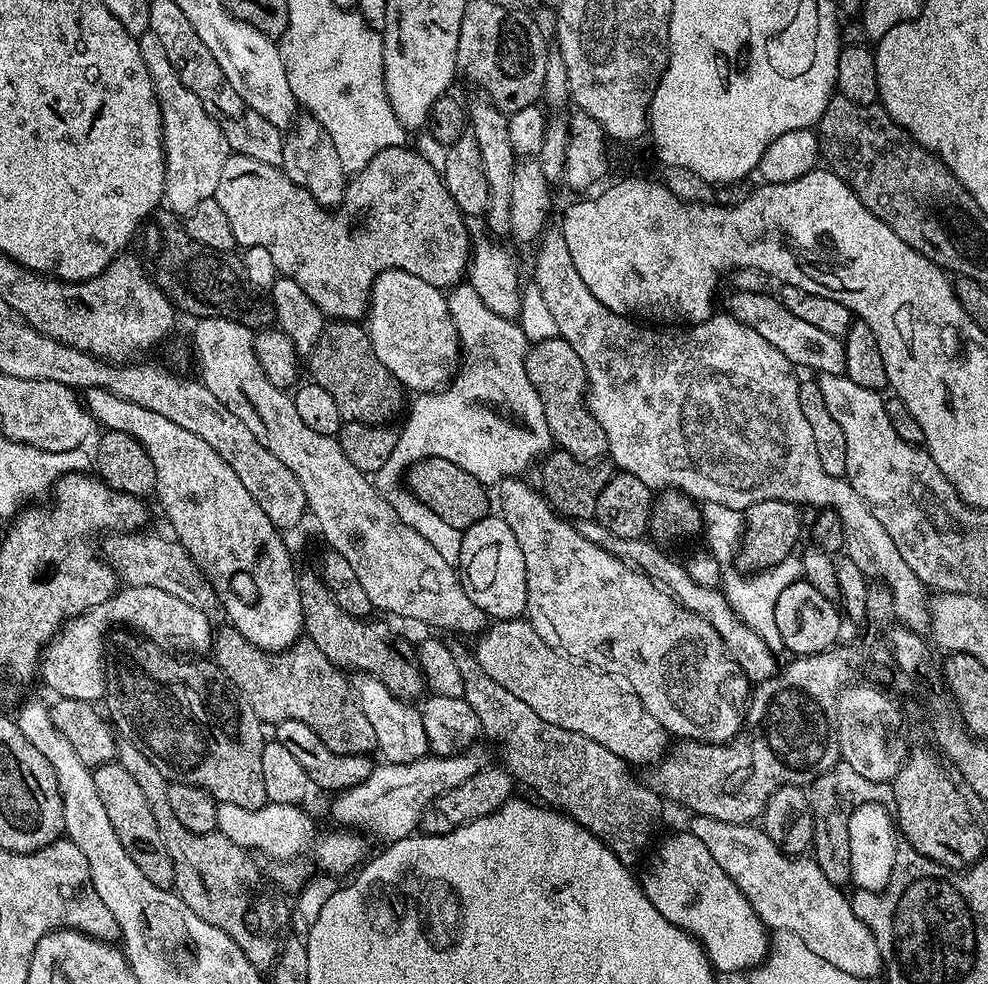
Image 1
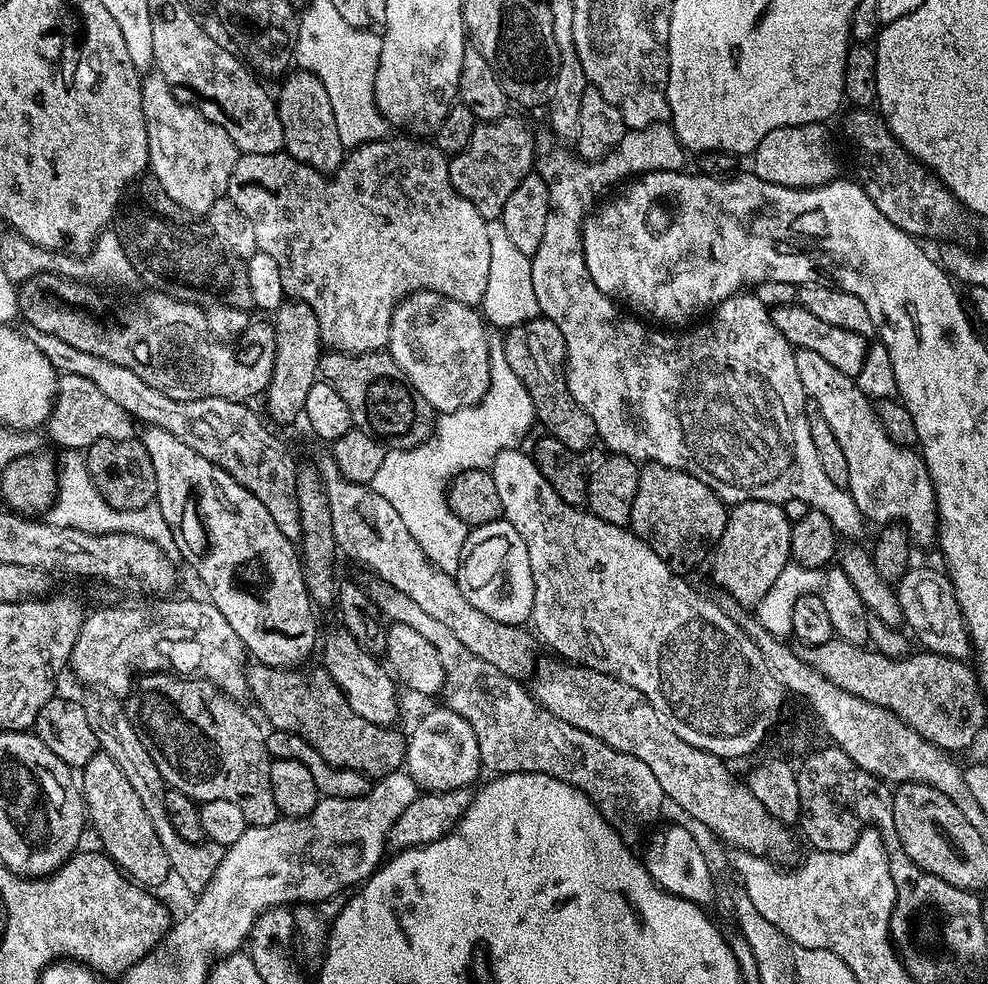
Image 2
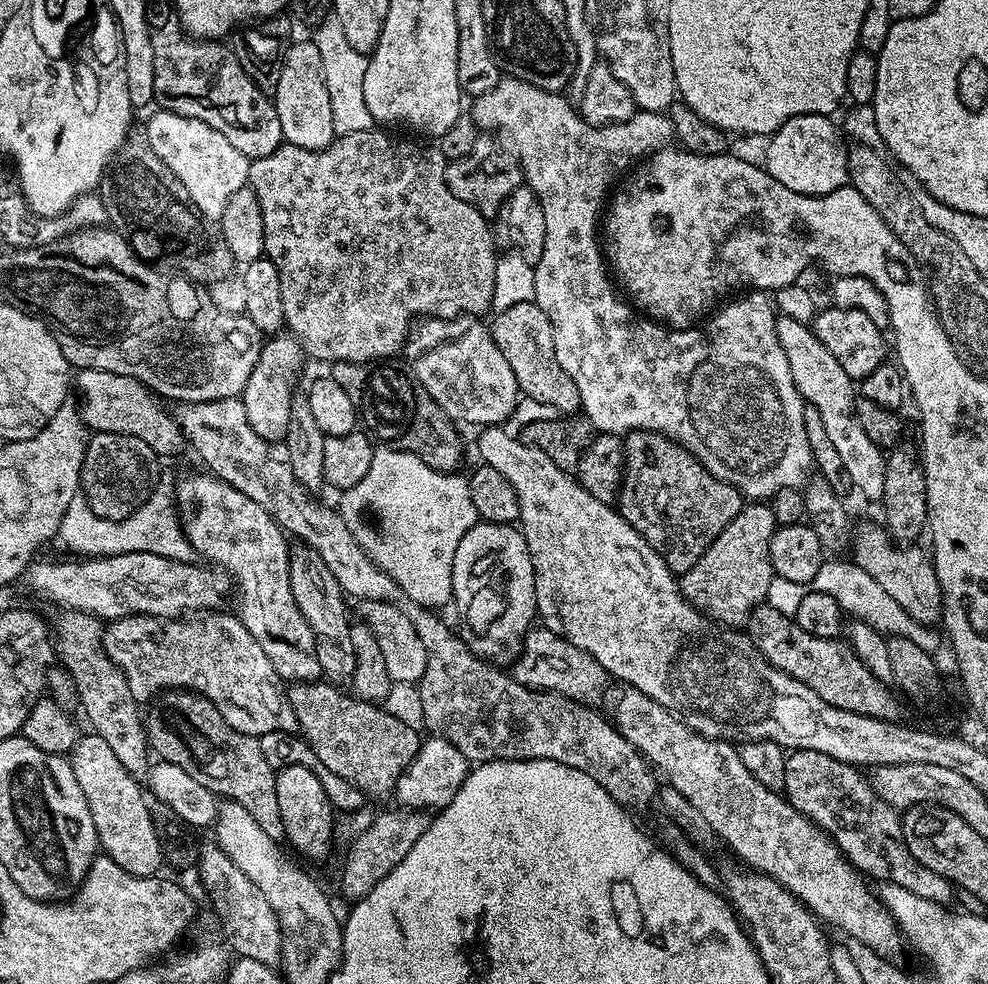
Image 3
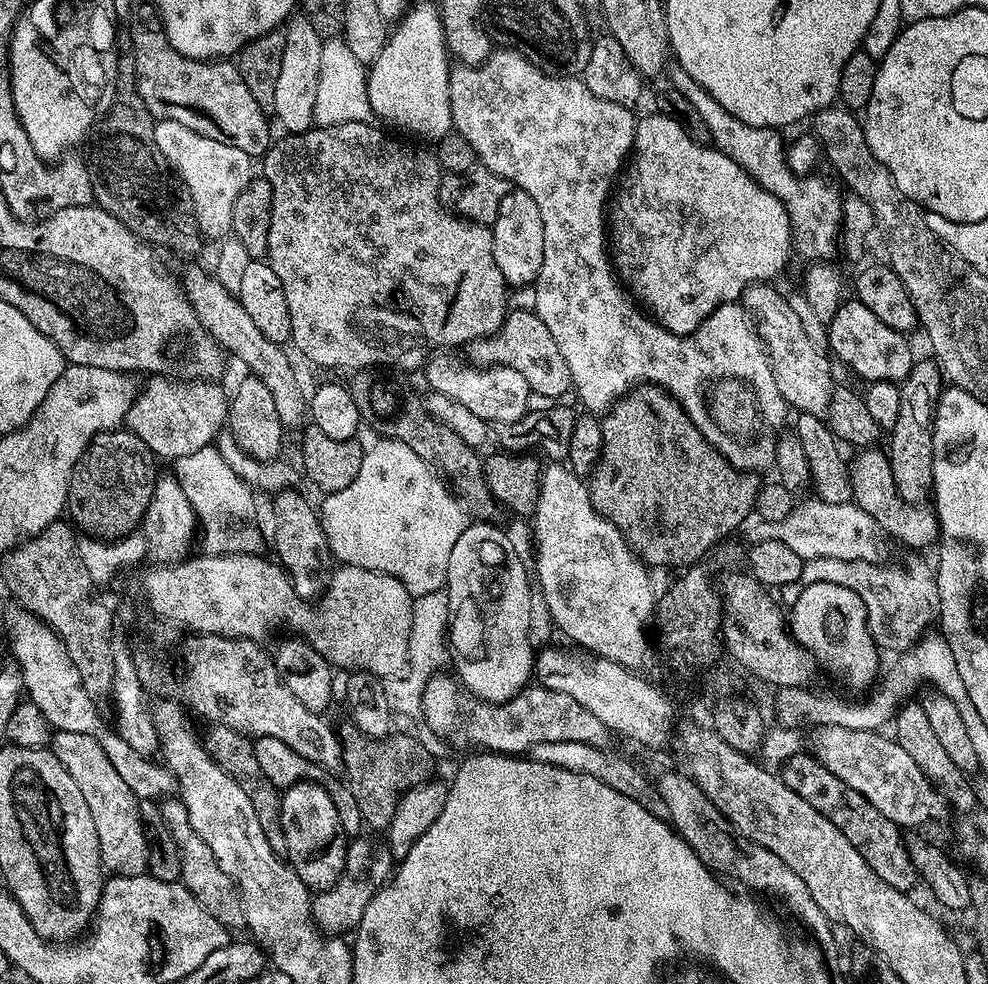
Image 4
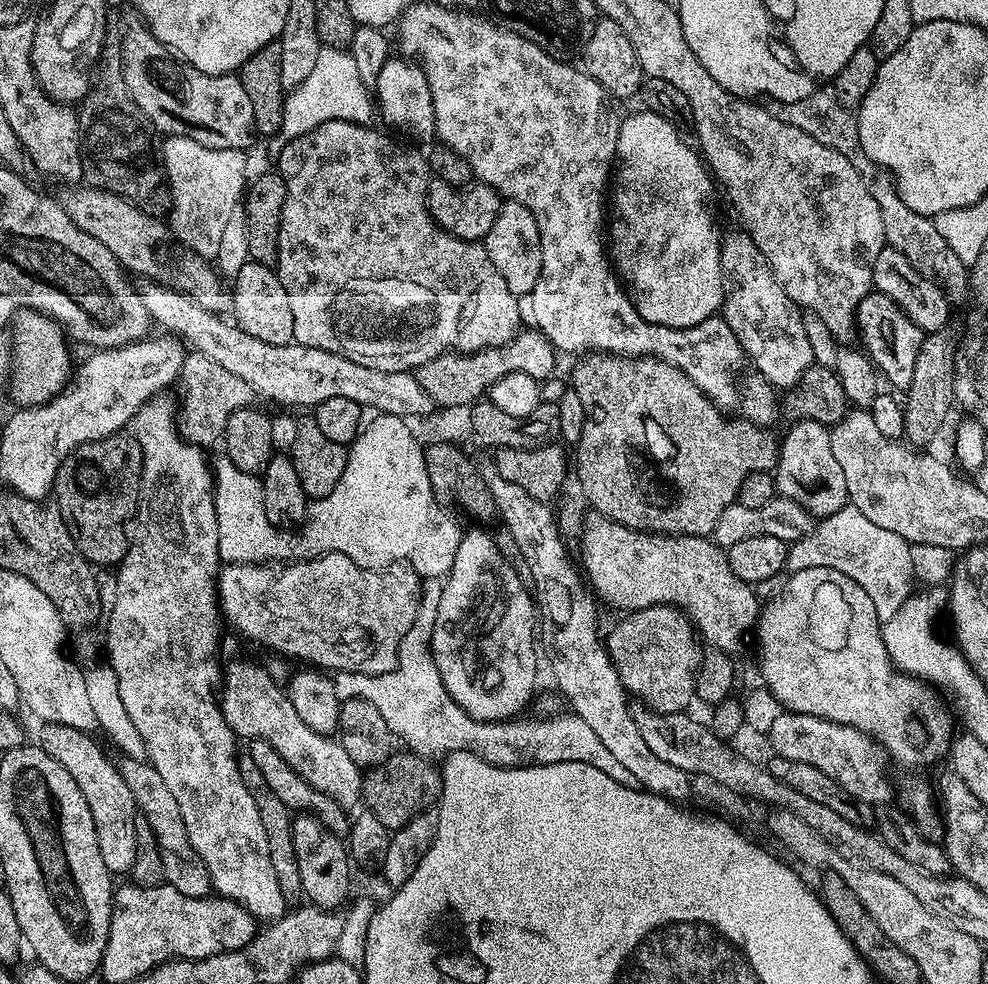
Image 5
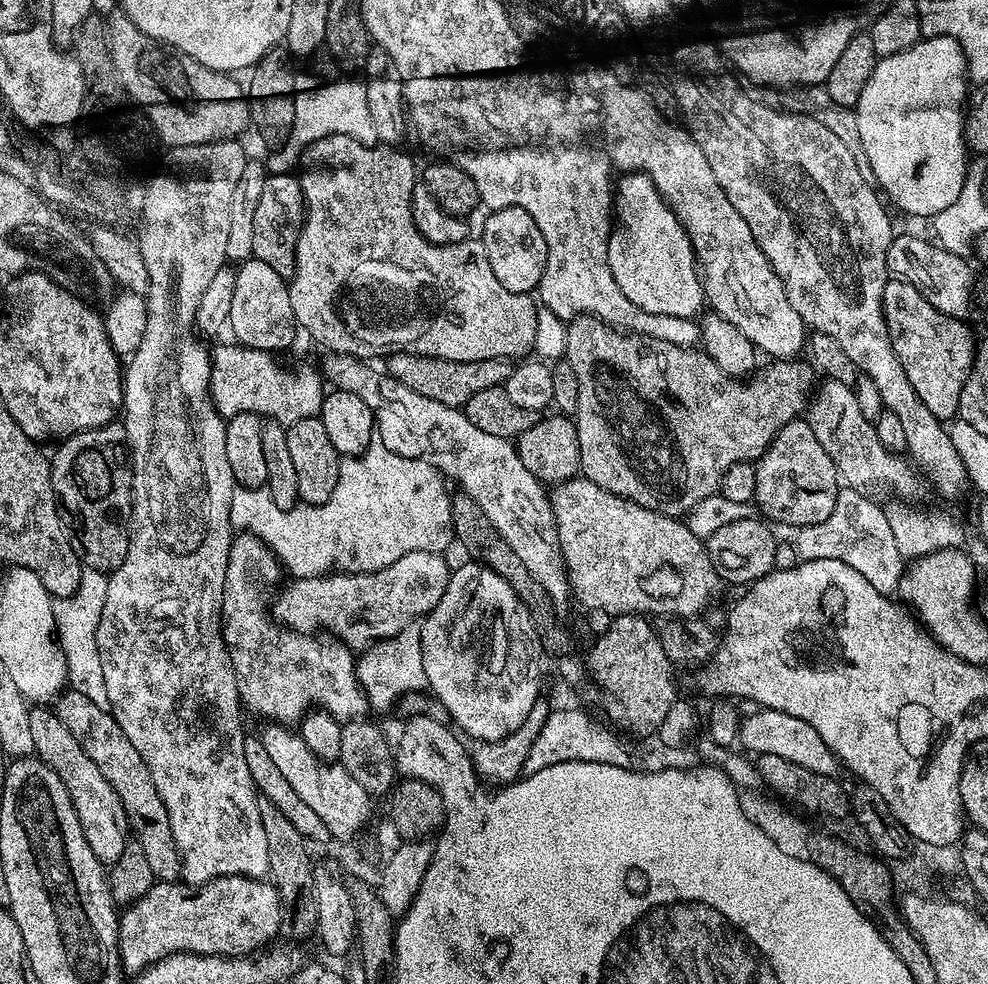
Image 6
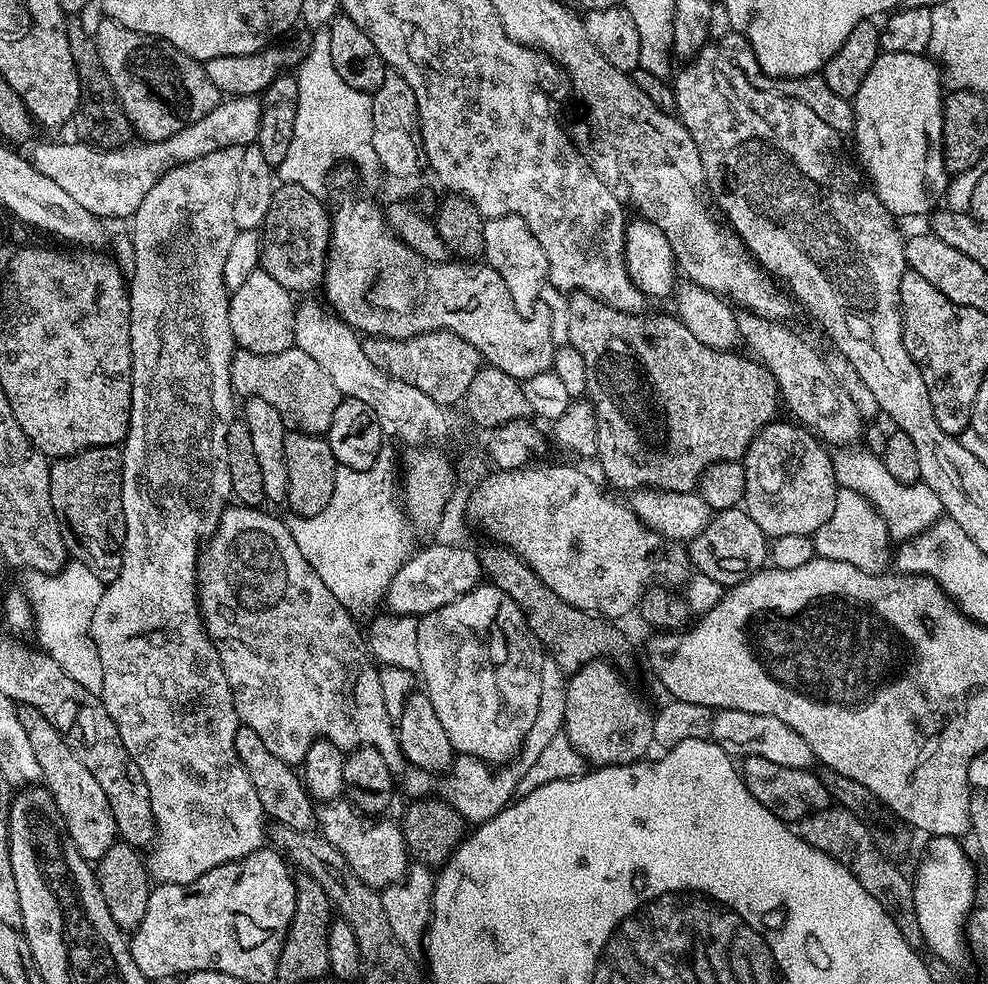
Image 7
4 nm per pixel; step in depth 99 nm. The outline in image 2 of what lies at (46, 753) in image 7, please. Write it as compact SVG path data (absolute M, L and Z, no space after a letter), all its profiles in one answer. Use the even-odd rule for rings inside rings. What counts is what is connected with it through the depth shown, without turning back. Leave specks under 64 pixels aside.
M97 750L79 773L78 783L84 793L87 819L91 827L92 824L96 827L96 836L100 839L99 847L116 867L129 880L149 890L156 890L159 884L166 883L168 876L170 880L173 870L166 858L166 850L162 850L162 842L158 842L158 834L138 799L138 793L131 788L118 762L114 762L110 754Z

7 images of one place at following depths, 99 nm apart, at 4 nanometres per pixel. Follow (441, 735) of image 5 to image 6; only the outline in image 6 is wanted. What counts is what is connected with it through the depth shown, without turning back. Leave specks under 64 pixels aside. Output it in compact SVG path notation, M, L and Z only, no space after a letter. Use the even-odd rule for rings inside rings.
M419 623L407 624L399 634L389 640L377 640L363 649L362 655L357 659L356 677L364 687L373 713L390 711L403 692L412 692L415 688L423 689L427 685L428 679L422 666L420 627Z

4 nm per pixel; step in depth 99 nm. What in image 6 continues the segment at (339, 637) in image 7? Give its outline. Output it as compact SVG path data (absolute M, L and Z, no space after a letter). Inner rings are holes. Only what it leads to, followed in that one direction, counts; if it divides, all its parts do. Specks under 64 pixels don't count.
M240 534L233 539L226 566L222 631L230 654L230 662L234 666L241 705L249 713L252 711L256 716L265 716L265 721L285 726L292 726L303 720L309 712L313 711L314 706L329 712L334 719L341 722L367 717L370 705L368 696L364 693L364 687L361 686L360 679L356 677L357 657L353 649L346 647L331 634L296 632L293 628L285 628L270 615L268 588L281 583L280 572L282 573L280 561L259 538Z

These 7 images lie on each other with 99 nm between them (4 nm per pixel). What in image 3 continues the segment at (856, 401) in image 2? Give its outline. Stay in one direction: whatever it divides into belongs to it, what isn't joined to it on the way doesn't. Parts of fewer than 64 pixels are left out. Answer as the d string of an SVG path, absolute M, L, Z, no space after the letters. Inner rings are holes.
M777 315L776 329L778 342L782 342L782 350L786 350L786 362L790 362L790 374L794 378L794 386L798 386L798 394L805 404L812 404L818 410L818 418L822 418L822 426L826 426L826 435L830 443L838 450L842 463L846 465L846 474L850 474L853 489L861 492L868 500L879 501L883 494L884 475L886 474L886 452L879 448L866 434L866 430L856 418L857 393L854 382L842 370L838 358L822 346L815 331L807 323L796 321L793 316Z

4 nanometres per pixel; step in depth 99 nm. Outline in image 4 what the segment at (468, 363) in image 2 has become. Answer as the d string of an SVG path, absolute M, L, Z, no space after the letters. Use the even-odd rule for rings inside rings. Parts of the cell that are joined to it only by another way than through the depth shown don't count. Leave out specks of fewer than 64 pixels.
M440 352L427 361L424 368L428 388L431 391L445 394L459 405L466 406L470 414L478 414L478 418L488 421L489 425L494 423L518 422L530 411L528 396L530 389L526 378L518 374L518 370L509 368L481 368L469 366L467 363L454 362L451 353Z

